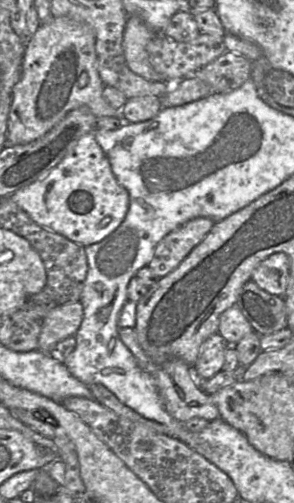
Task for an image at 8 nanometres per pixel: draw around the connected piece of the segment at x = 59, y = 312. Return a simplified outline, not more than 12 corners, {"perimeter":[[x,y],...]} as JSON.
{"perimeter":[[80,301],[52,308],[43,321],[38,349],[49,354],[75,336]]}

